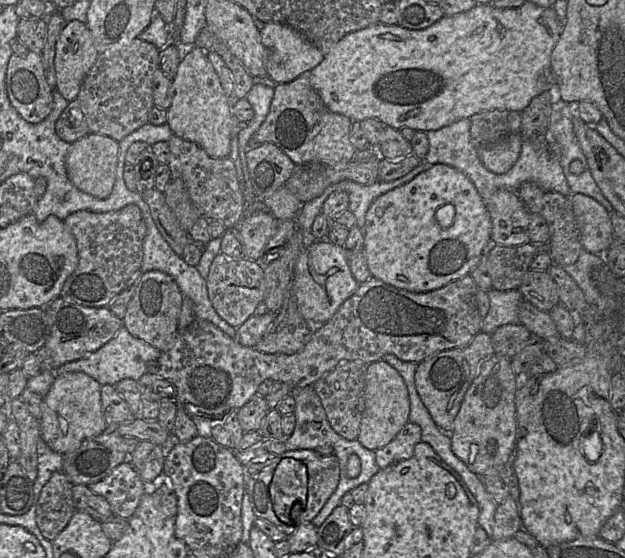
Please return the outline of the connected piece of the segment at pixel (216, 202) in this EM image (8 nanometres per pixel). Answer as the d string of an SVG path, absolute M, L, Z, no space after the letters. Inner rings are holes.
M173 134L167 141L170 149L169 168L171 177L181 178L192 202L206 219L221 221L227 229L234 228L243 218L244 196L236 167L228 158L212 158L195 143Z

